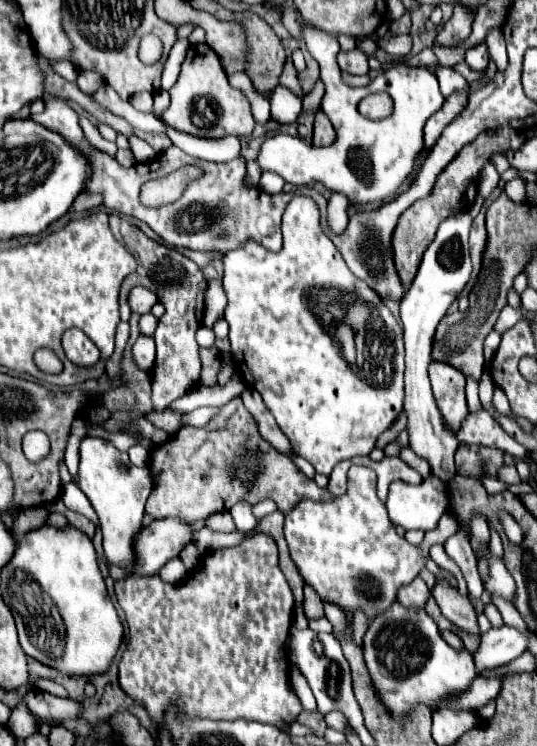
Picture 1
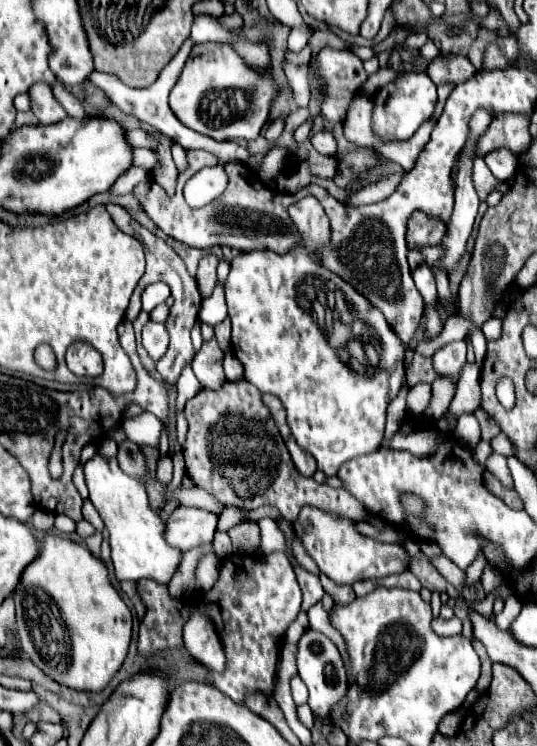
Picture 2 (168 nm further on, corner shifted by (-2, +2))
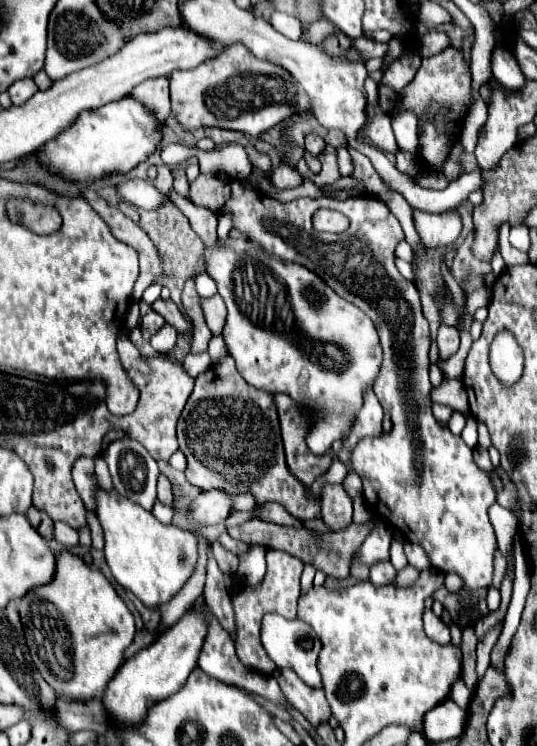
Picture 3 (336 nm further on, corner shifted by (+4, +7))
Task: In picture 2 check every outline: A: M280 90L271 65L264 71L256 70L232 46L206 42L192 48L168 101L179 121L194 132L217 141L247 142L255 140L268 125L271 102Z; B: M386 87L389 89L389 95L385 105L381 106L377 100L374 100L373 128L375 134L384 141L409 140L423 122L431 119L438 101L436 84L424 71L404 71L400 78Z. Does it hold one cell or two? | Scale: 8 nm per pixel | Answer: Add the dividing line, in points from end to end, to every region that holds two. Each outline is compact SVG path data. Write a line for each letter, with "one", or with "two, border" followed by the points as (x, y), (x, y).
A: one
B: one

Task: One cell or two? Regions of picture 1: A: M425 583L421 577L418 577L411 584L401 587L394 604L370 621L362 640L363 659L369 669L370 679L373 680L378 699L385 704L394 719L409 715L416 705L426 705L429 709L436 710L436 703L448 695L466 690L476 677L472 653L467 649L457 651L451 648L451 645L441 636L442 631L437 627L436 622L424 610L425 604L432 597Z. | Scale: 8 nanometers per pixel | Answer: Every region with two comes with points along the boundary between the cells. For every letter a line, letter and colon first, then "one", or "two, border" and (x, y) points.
A: two, border (396, 601), (406, 607), (423, 609)

